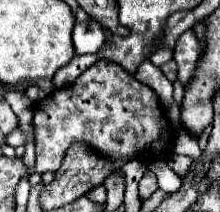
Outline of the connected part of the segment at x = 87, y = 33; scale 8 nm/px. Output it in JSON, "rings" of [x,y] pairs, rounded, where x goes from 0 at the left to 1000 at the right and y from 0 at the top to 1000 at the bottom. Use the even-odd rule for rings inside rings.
{"rings":[[[400,90],[391,108],[355,108],[355,118],[336,118],[327,203],[336,203],[336,241],[345,241],[345,259],[445,250],[445,241],[464,231],[464,212],[482,203],[482,175],[473,175],[464,127],[445,118],[445,99]]]}

